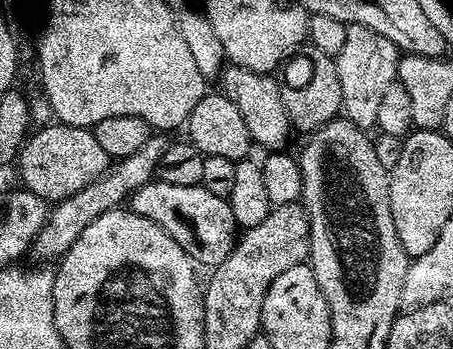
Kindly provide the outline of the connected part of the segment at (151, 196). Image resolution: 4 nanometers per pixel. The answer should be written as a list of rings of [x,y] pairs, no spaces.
[[[153,179],[131,193],[129,208],[132,213],[157,223],[157,227],[161,227],[161,231],[165,231],[165,235],[169,235],[169,239],[173,239],[173,243],[177,243],[177,247],[181,247],[199,267],[221,264],[231,254],[237,240],[230,200],[213,195],[213,191],[205,191],[201,184],[181,187],[177,183]]]

